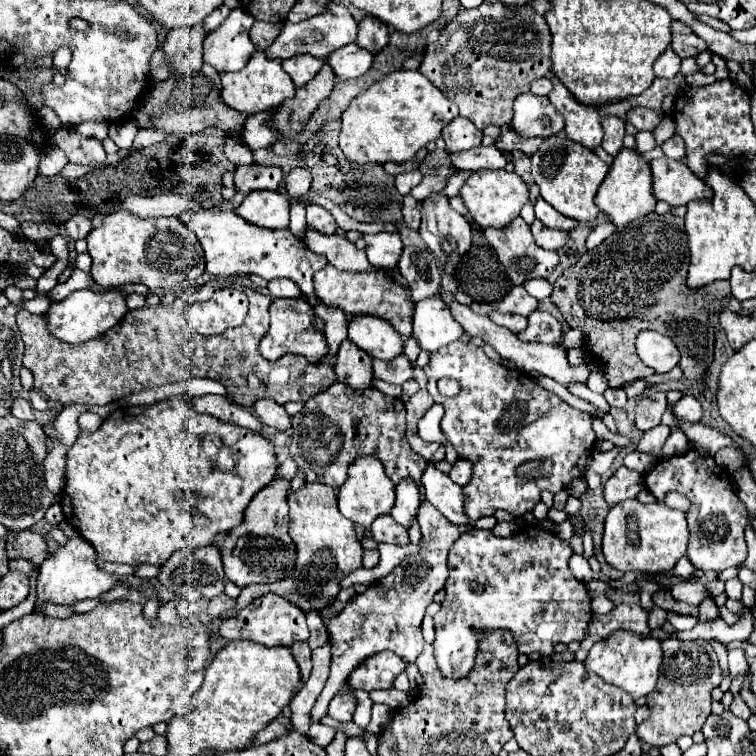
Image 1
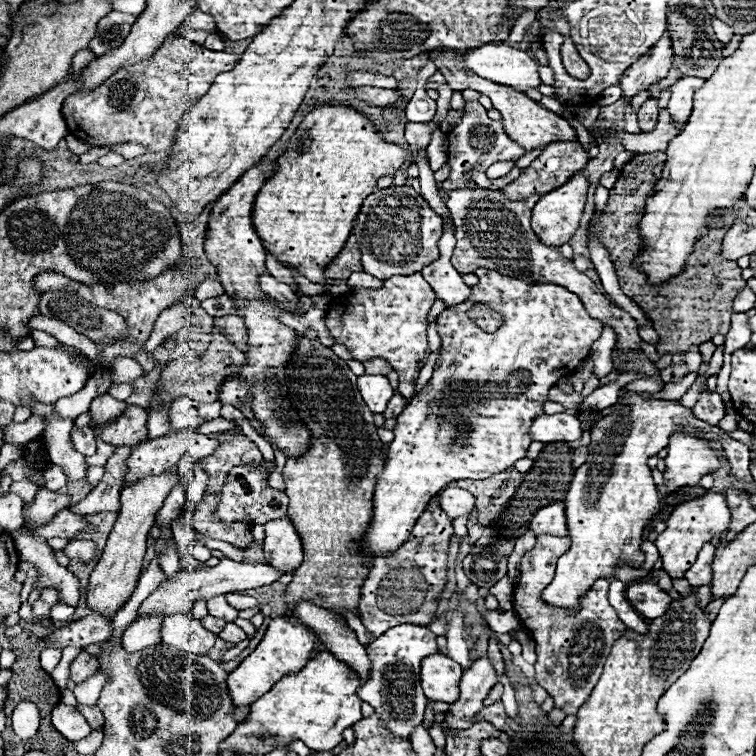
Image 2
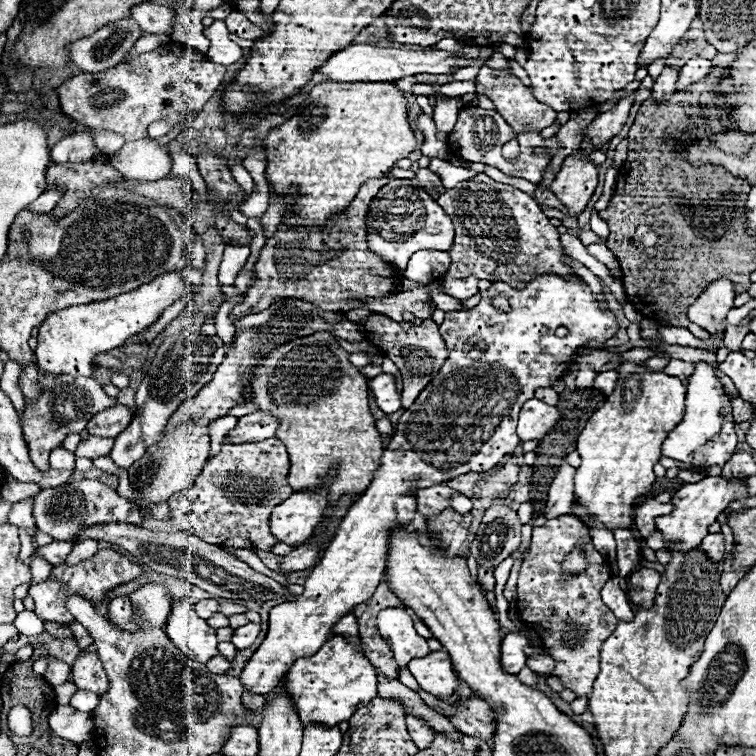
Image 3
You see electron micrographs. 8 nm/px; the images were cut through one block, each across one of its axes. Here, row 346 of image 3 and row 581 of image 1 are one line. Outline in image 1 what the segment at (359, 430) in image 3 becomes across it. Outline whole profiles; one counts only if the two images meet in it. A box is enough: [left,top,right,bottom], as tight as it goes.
[236,482,364,612]

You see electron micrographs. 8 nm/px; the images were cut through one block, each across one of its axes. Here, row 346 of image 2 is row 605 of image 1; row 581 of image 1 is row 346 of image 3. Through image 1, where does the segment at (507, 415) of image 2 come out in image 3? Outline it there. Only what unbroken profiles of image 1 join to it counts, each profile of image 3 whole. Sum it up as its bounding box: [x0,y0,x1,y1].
[242,274,616,694]

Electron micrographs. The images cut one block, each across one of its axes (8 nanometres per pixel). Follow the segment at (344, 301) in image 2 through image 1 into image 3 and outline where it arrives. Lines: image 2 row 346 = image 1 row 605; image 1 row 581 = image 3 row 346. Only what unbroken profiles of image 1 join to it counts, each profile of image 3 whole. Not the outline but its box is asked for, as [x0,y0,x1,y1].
[360,314,448,408]

